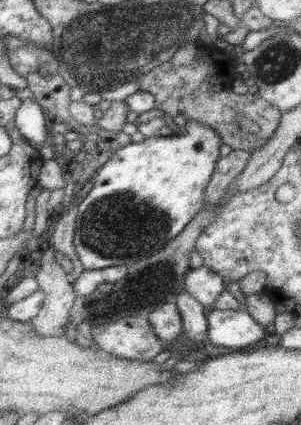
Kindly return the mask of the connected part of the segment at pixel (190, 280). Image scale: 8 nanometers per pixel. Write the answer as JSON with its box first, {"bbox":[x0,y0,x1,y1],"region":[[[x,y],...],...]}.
{"bbox":[184,268,223,310],"region":[[[205,268],[190,269],[184,275],[184,291],[190,293],[207,310],[223,291],[221,275]]]}

